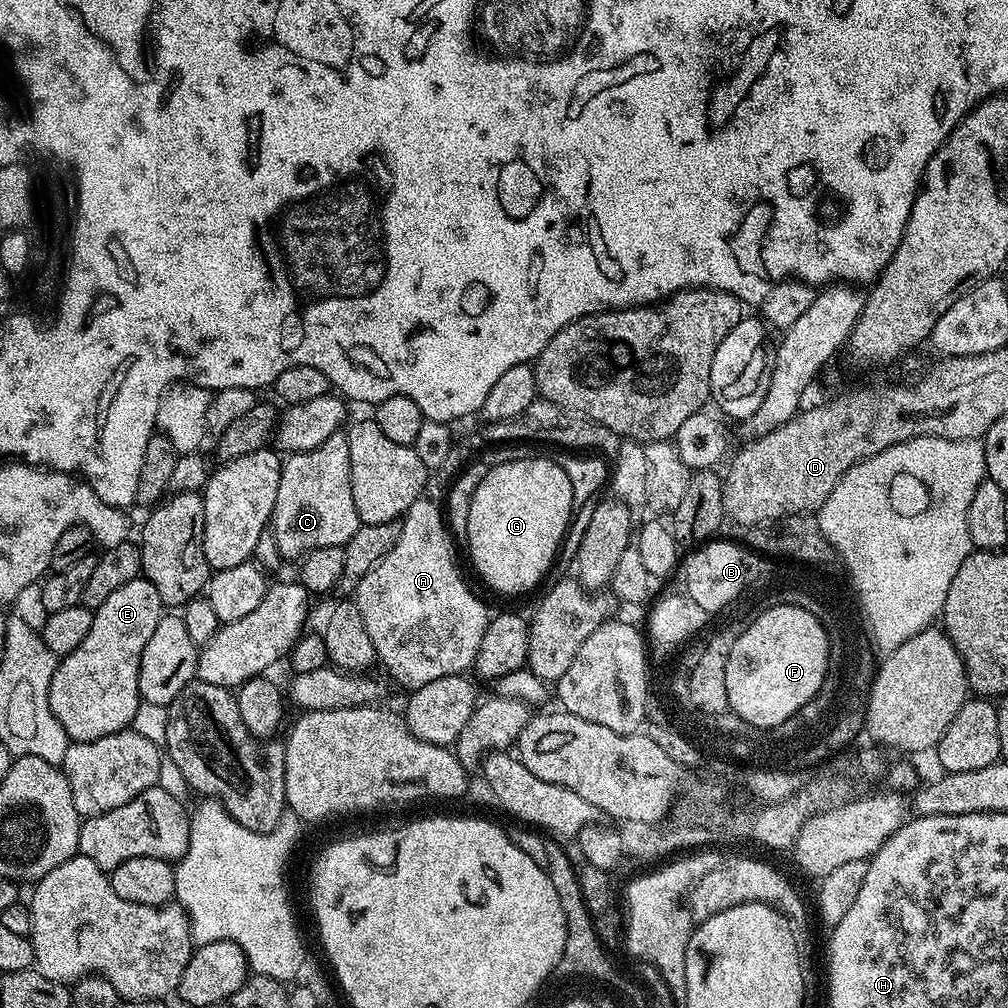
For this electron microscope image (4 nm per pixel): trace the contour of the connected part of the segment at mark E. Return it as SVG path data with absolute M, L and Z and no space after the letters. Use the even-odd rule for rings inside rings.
M143 578L126 582L126 586L118 586L118 590L114 590L114 594L102 602L102 606L94 609L86 638L82 638L78 650L57 663L50 682L50 710L54 712L54 718L58 718L62 730L66 730L69 741L106 738L106 734L131 729L134 714L142 702L138 690L142 650L146 650L146 642L150 642L150 634L154 634L154 626L158 626L161 615L158 590L154 590L152 583Z

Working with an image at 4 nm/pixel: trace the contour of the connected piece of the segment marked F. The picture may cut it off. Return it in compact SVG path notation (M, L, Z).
M793 604L774 606L758 614L730 650L723 680L729 709L759 728L778 726L818 694L827 665L828 636L819 618Z

